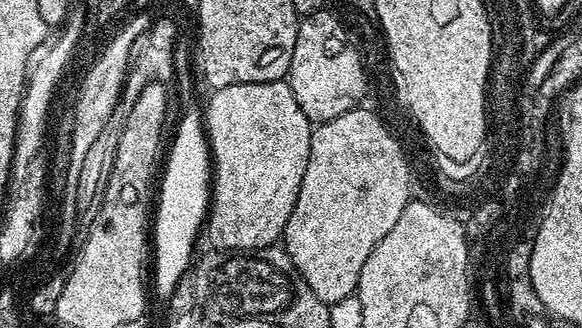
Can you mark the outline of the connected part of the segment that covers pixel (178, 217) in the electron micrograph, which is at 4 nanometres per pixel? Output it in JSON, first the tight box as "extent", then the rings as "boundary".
{"extent":[157,110,212,296],"boundary":[[[202,110],[189,113],[187,121],[181,127],[177,144],[168,148],[163,172],[159,181],[157,193],[157,212],[159,212],[159,227],[157,227],[157,283],[159,291],[173,296],[175,288],[189,270],[193,256],[195,237],[207,215],[211,199],[212,152],[209,149],[208,136],[204,127]]]}

